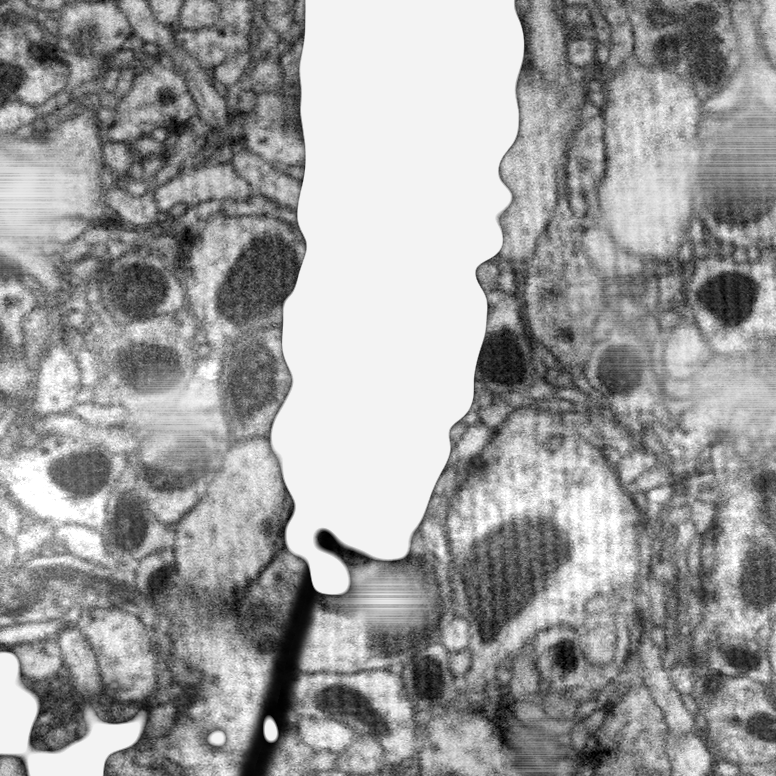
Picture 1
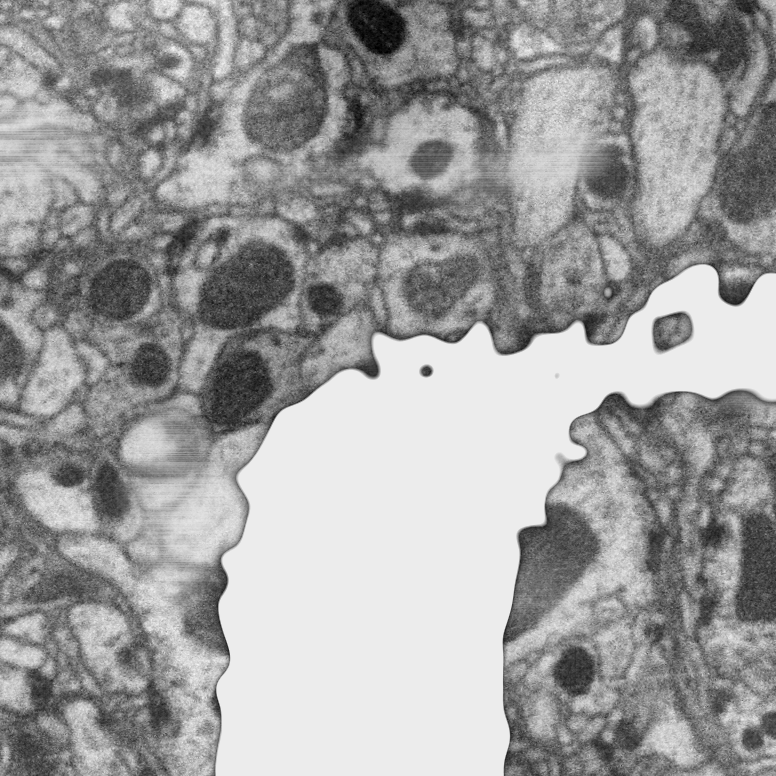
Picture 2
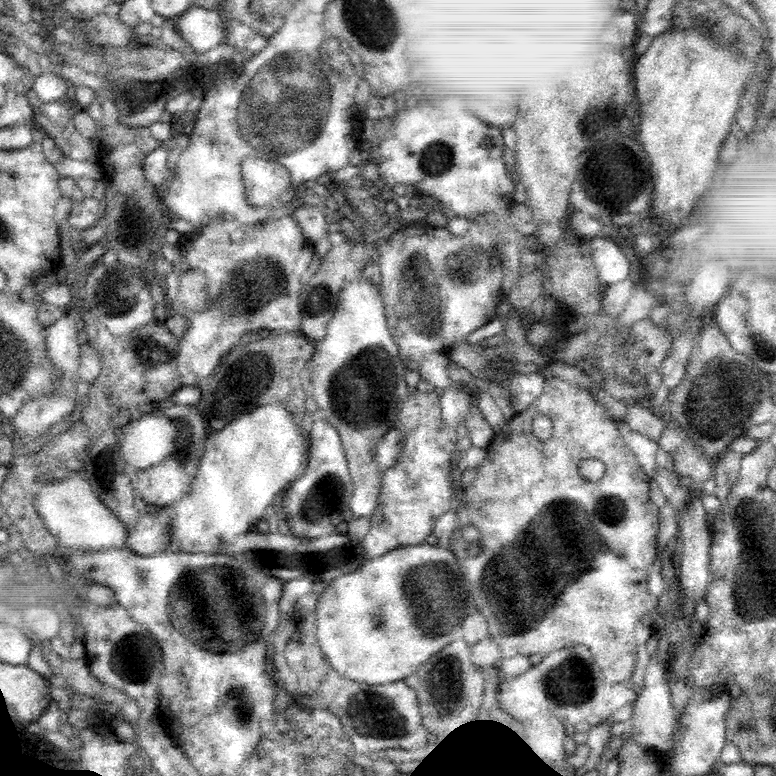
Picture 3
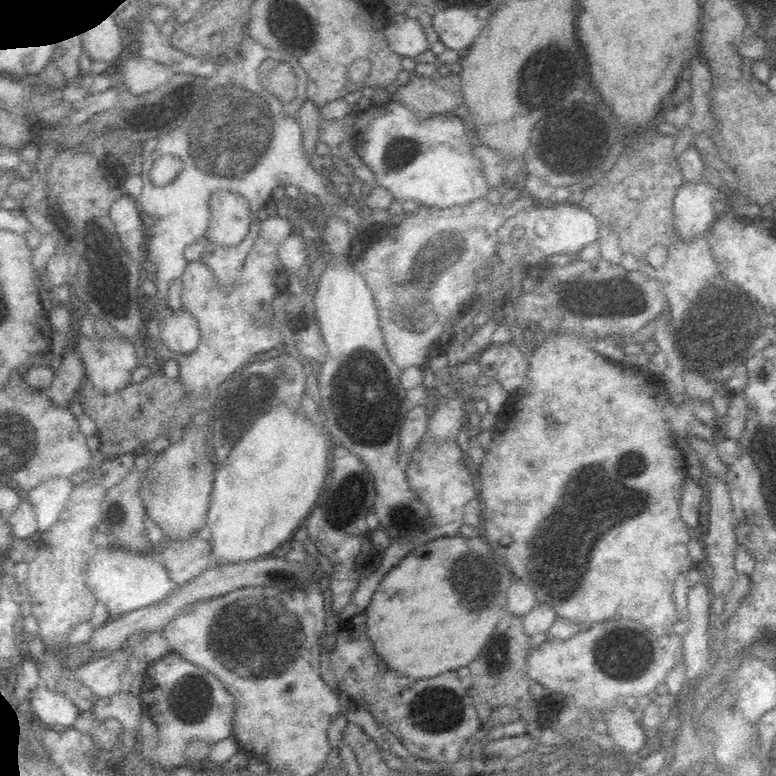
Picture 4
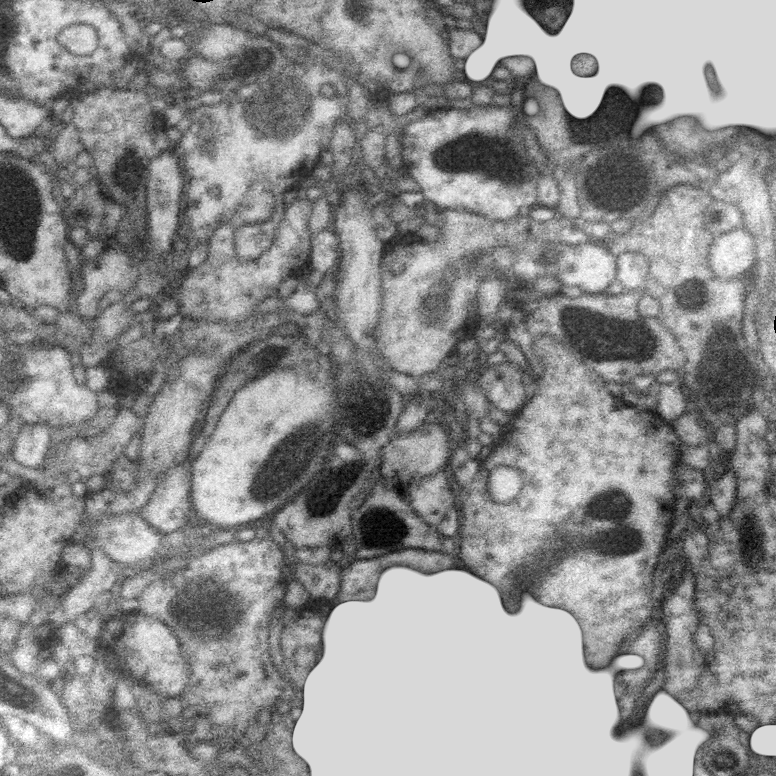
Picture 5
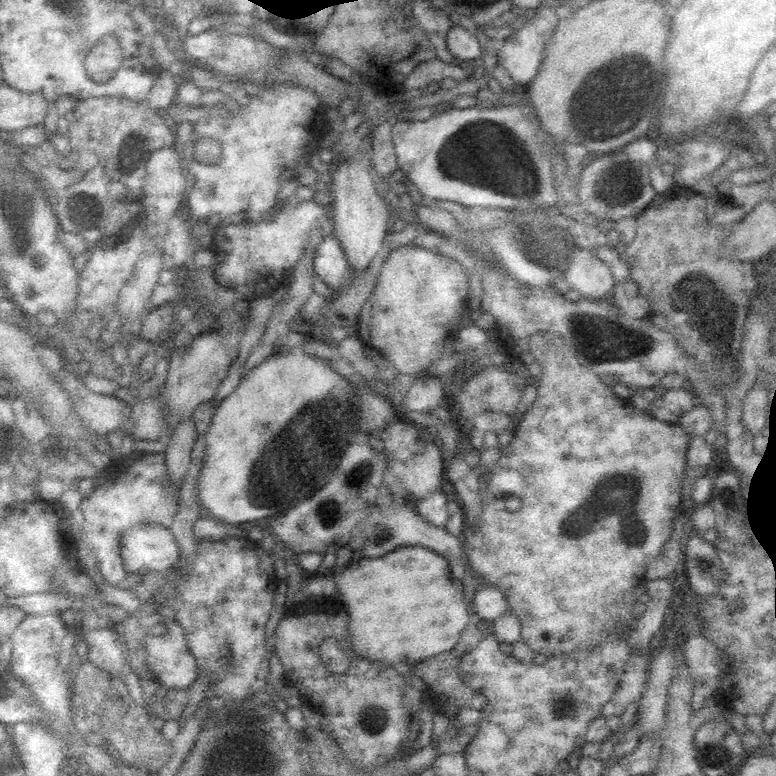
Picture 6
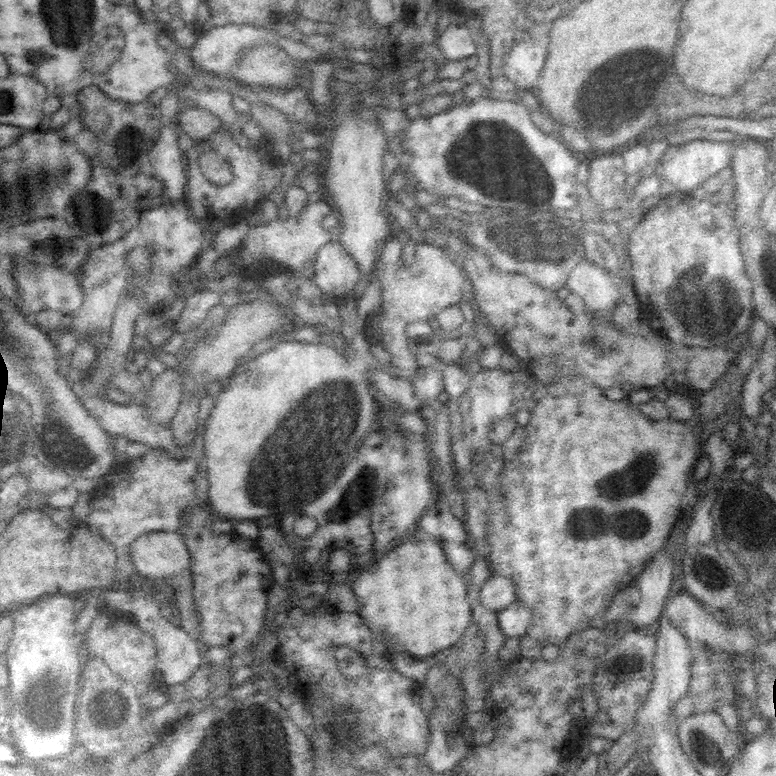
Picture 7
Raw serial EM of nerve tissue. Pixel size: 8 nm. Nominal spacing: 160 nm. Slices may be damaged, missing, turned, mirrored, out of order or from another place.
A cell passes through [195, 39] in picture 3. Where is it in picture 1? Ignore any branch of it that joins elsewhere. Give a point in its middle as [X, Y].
[197, 12]

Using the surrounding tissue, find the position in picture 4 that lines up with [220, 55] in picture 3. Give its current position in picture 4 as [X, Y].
[161, 92]

